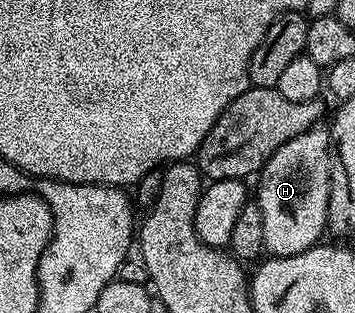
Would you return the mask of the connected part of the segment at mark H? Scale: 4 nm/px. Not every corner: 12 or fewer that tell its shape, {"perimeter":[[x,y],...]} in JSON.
{"perimeter":[[329,131],[287,140],[259,171],[265,250],[302,254],[327,230]]}

